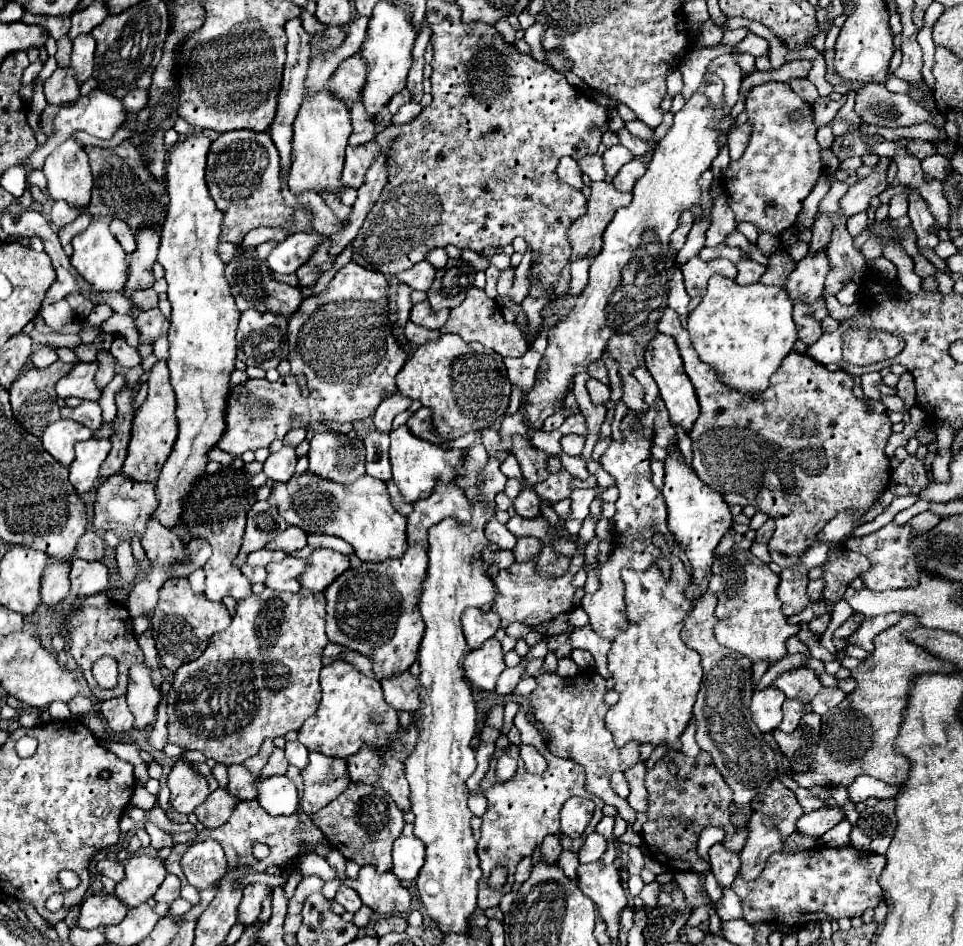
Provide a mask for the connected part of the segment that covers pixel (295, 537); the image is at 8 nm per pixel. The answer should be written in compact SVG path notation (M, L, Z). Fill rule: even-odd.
M288 527L278 537L274 537L270 543L266 543L266 547L272 549L272 551L280 549L284 553L304 549L306 547L306 533L300 527Z

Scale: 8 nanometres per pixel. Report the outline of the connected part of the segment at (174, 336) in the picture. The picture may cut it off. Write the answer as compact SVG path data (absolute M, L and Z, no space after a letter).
M200 131L186 137L174 151L170 151L166 173L170 205L162 229L158 261L166 269L168 301L172 305L168 369L178 399L178 439L156 483L158 507L152 513L152 519L168 529L184 525L182 499L186 499L194 483L206 475L208 453L226 431L226 397L230 395L230 375L236 369L236 329L240 311L224 277L226 265L216 251L222 215L204 181L210 143L212 137L206 137Z

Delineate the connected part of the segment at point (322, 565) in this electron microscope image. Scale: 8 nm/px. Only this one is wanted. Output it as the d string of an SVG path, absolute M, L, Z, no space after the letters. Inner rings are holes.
M316 549L306 557L306 571L302 573L300 585L306 589L324 591L348 567L346 555L334 549Z

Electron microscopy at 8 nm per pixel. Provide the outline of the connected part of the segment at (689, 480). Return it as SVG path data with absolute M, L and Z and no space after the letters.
M676 445L668 447L668 457L666 457L666 475L664 475L664 499L668 505L668 529L674 533L676 541L686 549L690 565L692 565L692 579L690 585L686 589L688 599L696 599L698 595L706 593L708 589L708 581L710 581L710 565L714 561L714 549L718 545L718 541L724 537L724 533L730 529L732 525L732 515L730 515L730 507L728 503L722 499L722 495L710 487L706 487L706 483L702 483L698 479L698 475L694 473L692 467L686 465L680 449Z

